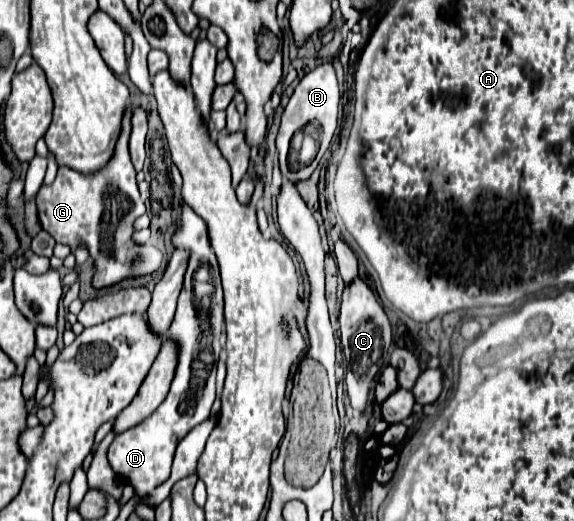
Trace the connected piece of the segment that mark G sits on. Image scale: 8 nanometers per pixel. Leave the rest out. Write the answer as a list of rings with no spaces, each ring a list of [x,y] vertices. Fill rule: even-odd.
[[[125,107],[123,113],[123,121],[121,121],[121,131],[115,143],[115,151],[109,159],[109,163],[95,173],[79,173],[71,167],[59,167],[57,177],[51,185],[41,185],[41,189],[35,195],[37,201],[37,213],[39,213],[39,223],[41,227],[57,241],[57,243],[65,243],[71,245],[71,249],[77,247],[79,241],[87,243],[91,257],[95,259],[95,277],[93,277],[93,287],[109,287],[113,283],[119,283],[127,277],[139,277],[145,273],[153,273],[159,269],[161,261],[163,261],[163,253],[157,247],[151,245],[137,245],[131,241],[133,235],[133,221],[145,213],[145,203],[139,197],[139,189],[137,189],[137,181],[135,181],[135,169],[133,163],[129,159],[129,133],[131,133],[131,107]]]

